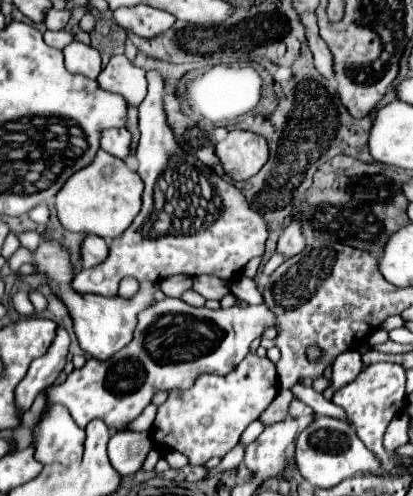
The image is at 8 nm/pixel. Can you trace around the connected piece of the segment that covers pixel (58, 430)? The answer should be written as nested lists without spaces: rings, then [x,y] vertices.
[[[49,405],[47,409],[43,409],[37,423],[31,427],[31,445],[35,447],[35,459],[43,465],[51,465],[51,463],[71,465],[81,461],[83,443],[85,443],[85,429],[73,423],[69,411],[63,405]]]

